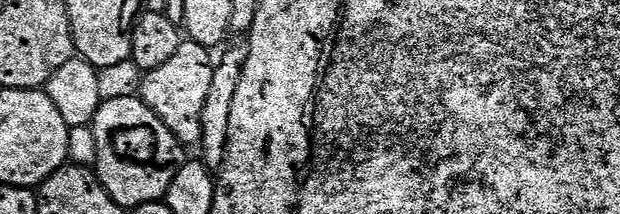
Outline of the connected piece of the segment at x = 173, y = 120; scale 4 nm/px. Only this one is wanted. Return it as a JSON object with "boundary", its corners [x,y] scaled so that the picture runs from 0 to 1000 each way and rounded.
{"boundary":[[[306,187],[295,192],[285,248],[260,318],[235,332],[227,364],[231,481],[247,519],[285,636],[297,692],[319,687],[324,654],[324,533],[331,523],[331,467],[337,453],[337,388],[344,374],[347,290],[342,238]]]}

